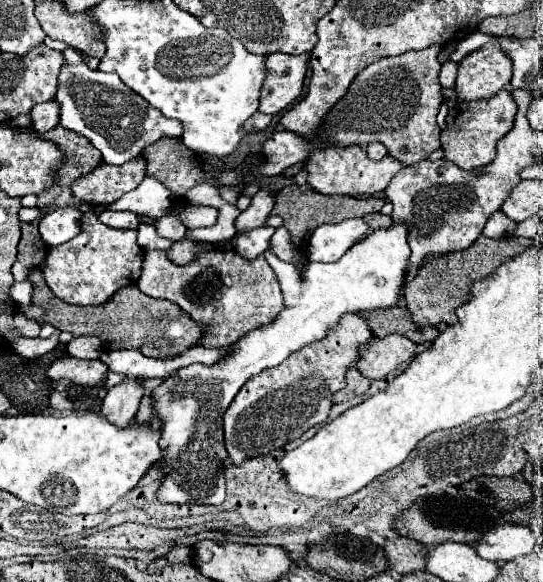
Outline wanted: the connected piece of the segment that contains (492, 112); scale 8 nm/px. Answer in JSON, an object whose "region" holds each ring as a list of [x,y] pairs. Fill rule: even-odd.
{"region":[[[443,89],[445,103],[449,105],[447,129],[441,133],[441,147],[445,149],[445,159],[455,161],[461,169],[475,169],[487,165],[497,155],[497,141],[503,139],[515,123],[517,105],[509,91],[501,91],[499,95],[475,103],[455,101],[455,89]]]}

